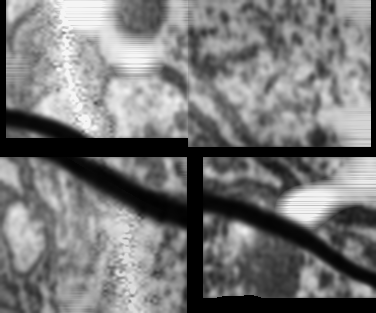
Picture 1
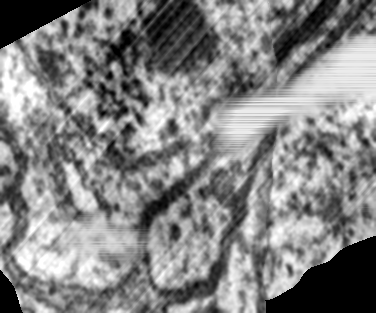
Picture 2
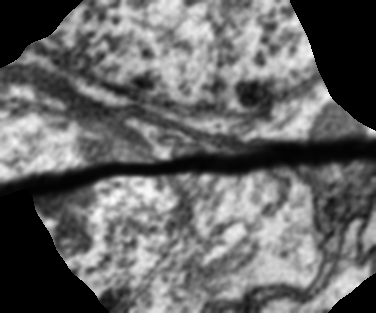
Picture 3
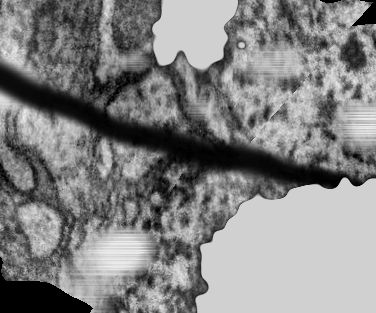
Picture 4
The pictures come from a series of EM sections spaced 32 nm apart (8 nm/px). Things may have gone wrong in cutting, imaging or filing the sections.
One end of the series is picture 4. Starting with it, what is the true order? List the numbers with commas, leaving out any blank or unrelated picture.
4, 3, 2, 1

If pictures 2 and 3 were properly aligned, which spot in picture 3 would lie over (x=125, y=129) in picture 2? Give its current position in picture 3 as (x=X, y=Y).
(x=155, y=215)

